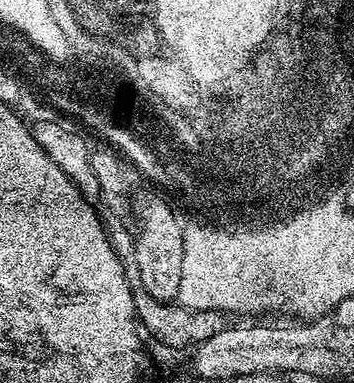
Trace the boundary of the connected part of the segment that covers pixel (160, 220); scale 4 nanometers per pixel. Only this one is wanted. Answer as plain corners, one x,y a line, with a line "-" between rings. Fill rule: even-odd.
146,192
135,197
132,216
138,219
138,230
133,233
137,245
137,269
140,270
144,289
152,297
163,301
173,301
180,290
180,269
183,239
180,236
178,212
170,209
166,200

